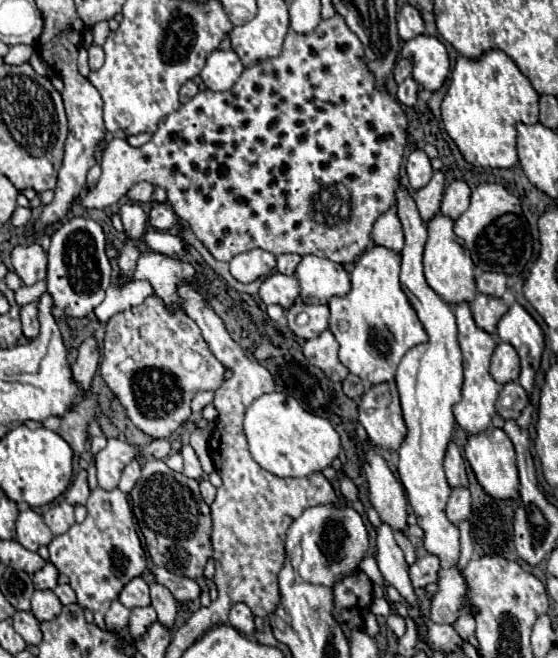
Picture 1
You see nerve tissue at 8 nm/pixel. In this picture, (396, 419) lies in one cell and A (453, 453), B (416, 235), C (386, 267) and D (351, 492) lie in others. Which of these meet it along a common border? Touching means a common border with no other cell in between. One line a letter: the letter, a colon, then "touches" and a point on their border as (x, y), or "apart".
A: apart
B: touches (401, 414)
C: touches (380, 383)
D: apart

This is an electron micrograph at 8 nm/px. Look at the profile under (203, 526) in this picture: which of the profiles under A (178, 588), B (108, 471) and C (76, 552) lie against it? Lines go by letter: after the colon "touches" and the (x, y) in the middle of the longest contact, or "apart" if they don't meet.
A: touches (172, 572)
B: touches (155, 458)
C: touches (138, 530)

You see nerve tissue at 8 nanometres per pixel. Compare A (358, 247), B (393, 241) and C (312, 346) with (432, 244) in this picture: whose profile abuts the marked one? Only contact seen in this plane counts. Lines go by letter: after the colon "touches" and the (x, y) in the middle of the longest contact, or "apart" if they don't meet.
A: apart
B: apart
C: apart

